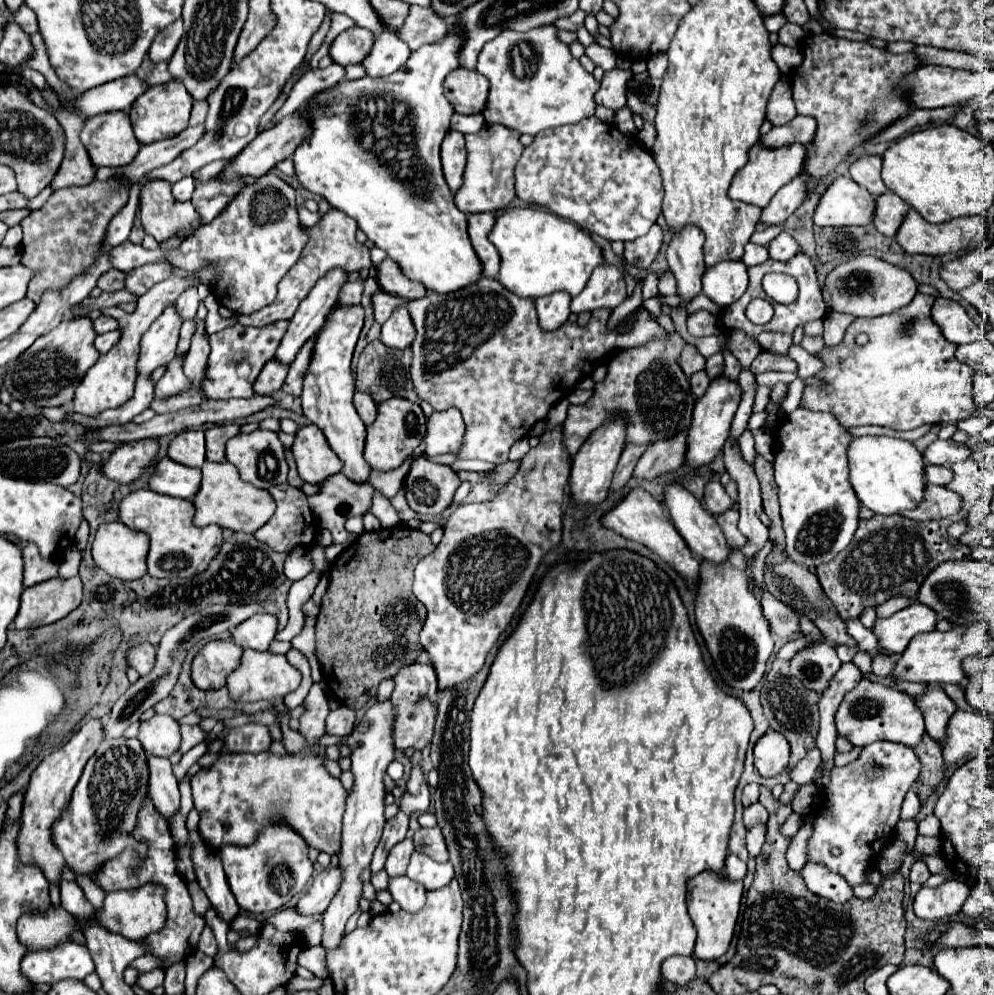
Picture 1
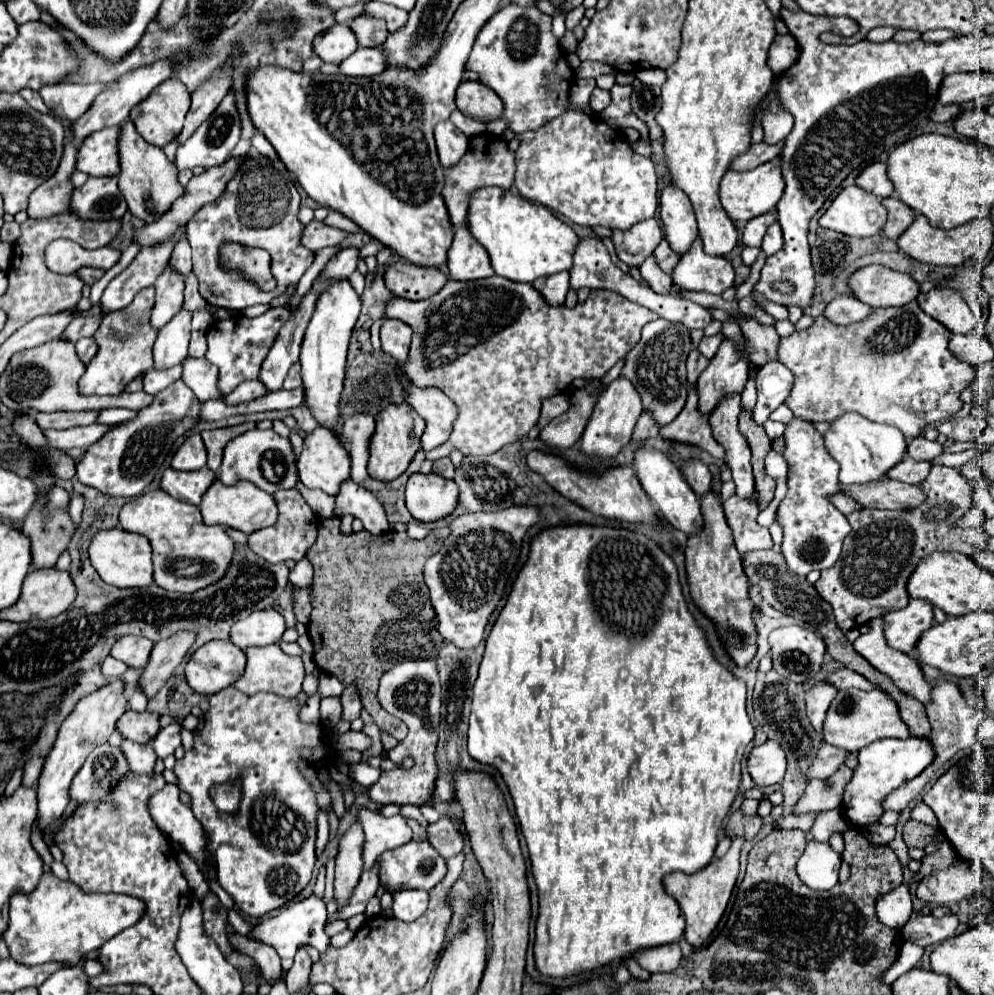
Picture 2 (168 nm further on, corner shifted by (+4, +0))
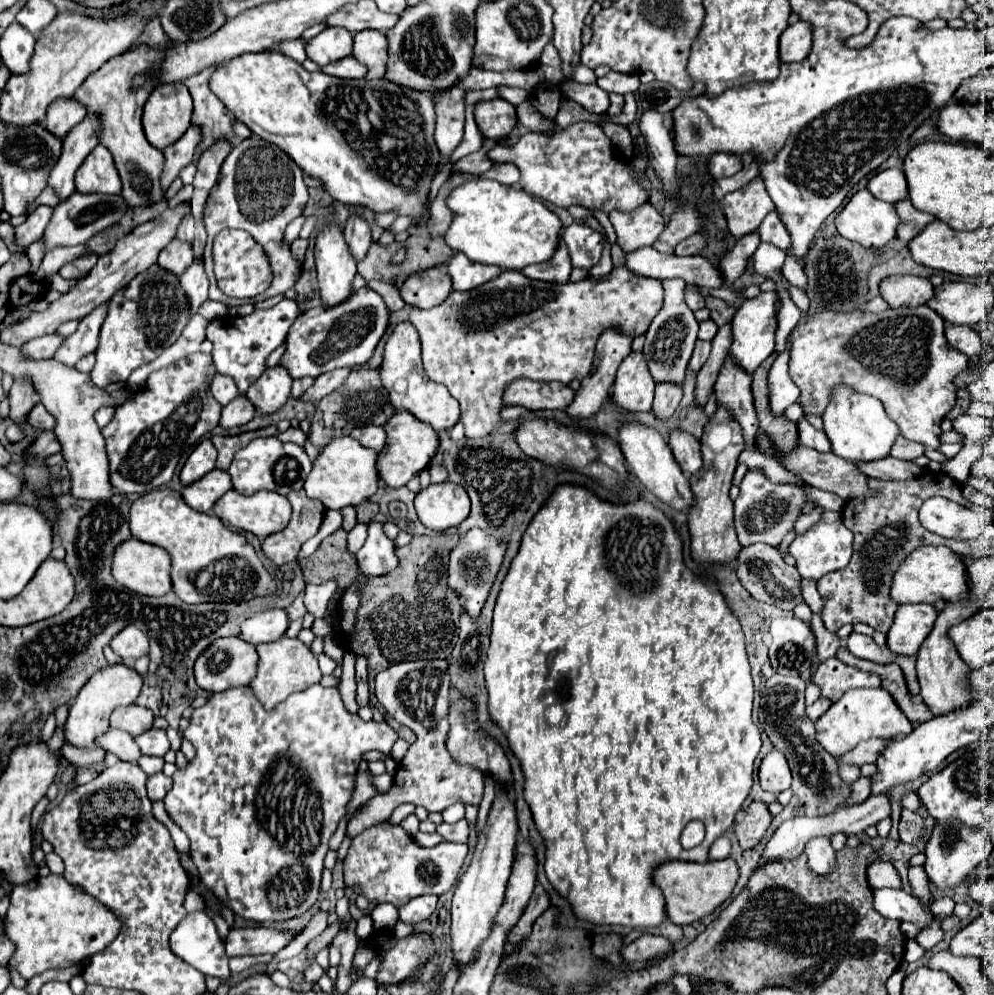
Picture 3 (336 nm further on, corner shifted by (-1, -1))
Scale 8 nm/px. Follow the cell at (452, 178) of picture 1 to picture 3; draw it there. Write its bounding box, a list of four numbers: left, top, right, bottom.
[436,87,464,157]

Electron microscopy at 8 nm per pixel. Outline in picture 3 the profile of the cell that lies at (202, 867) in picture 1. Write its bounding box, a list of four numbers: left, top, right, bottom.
[146,773,172,803]

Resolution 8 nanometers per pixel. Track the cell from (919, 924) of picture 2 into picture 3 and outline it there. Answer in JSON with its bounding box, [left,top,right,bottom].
[874,889,934,933]

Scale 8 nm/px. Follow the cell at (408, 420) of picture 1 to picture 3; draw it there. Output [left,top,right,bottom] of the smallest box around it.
[376,409,438,487]

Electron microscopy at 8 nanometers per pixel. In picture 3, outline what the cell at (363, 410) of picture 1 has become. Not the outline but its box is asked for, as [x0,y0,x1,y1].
[350,425,386,451]

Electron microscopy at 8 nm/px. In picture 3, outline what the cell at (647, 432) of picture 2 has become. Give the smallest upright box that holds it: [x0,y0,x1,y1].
[652,385,682,421]

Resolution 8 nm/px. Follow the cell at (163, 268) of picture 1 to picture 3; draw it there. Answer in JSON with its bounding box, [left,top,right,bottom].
[54,303,108,365]

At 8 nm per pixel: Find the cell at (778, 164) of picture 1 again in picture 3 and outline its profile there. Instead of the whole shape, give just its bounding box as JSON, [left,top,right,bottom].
[722,175,776,237]

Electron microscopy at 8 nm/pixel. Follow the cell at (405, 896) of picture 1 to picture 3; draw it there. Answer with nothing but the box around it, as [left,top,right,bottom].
[400,895,438,923]

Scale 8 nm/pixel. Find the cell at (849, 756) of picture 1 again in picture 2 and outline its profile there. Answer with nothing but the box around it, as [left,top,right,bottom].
[797,766,853,814]

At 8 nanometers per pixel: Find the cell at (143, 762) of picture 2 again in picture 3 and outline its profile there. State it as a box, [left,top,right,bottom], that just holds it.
[98,729,142,763]

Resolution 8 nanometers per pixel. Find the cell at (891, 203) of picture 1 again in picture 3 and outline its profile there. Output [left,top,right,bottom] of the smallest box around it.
[896,199,936,241]

